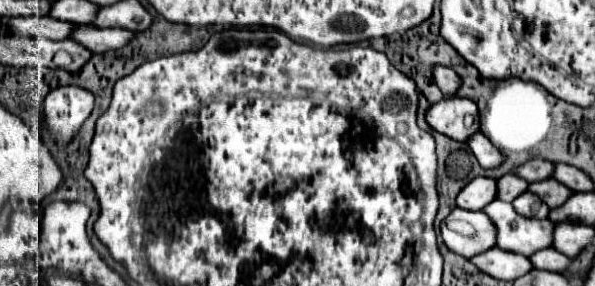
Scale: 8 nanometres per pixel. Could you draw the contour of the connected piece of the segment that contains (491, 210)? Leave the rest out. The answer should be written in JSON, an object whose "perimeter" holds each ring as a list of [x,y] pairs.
{"perimeter":[[[495,200],[483,212],[497,226],[497,246],[509,252],[531,256],[537,250],[553,246],[553,222],[549,218],[525,218],[517,214],[513,204]]]}

